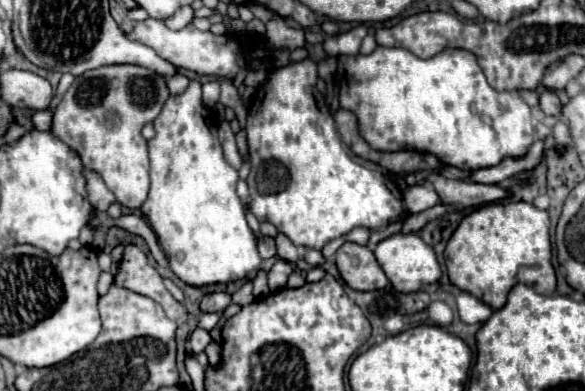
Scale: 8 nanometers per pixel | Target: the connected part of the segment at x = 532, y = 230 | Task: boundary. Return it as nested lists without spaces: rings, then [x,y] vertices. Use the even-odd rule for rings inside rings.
[[[526,201],[488,203],[462,219],[444,251],[450,281],[484,299],[494,311],[504,307],[508,291],[516,283],[526,283],[542,295],[556,293],[556,273],[552,267],[550,217]]]

